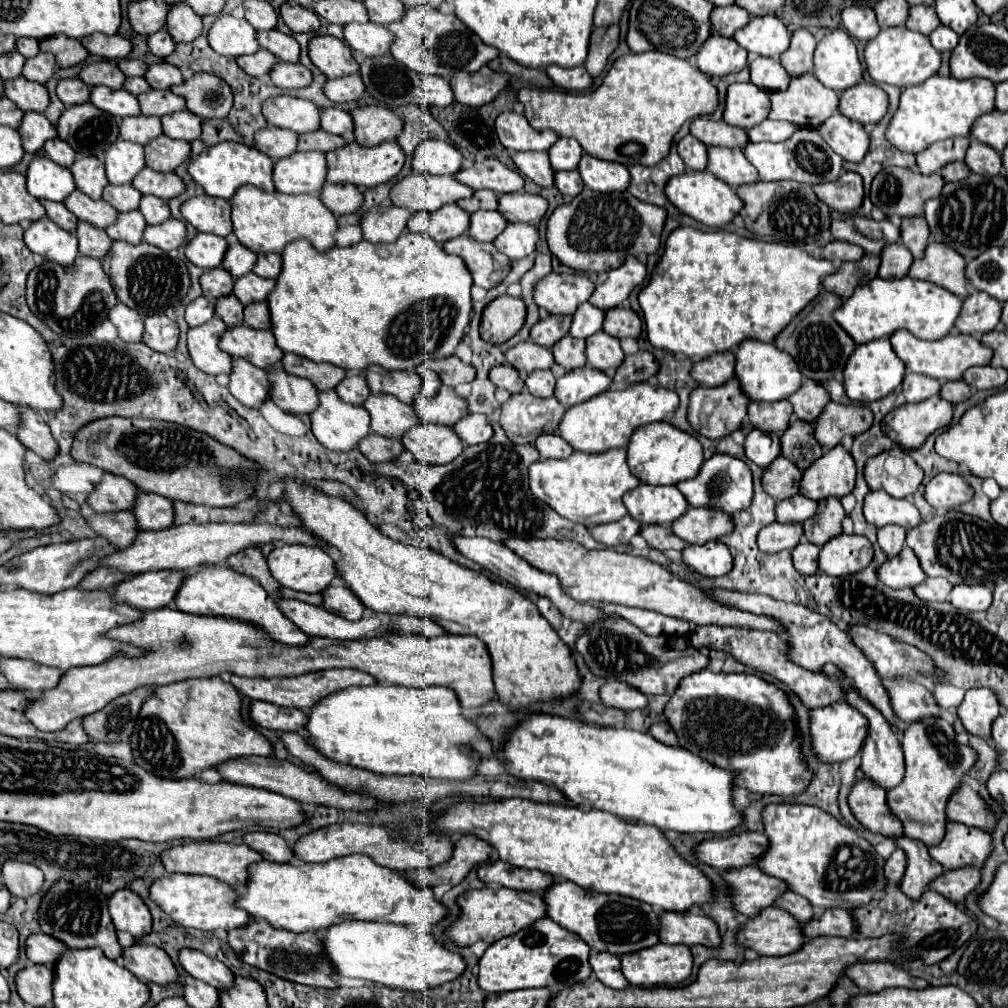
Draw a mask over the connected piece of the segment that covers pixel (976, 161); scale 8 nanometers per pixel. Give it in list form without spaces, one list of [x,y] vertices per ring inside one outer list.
[[[977,140],[971,142],[965,156],[965,164],[971,168],[971,172],[981,176],[997,176],[1001,172],[1001,156],[993,148]]]

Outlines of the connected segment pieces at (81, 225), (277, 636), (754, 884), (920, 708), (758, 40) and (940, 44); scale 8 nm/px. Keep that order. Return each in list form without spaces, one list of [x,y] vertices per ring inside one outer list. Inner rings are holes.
[[[83,220],[77,222],[75,234],[79,240],[79,254],[81,256],[91,256],[91,258],[103,260],[111,248],[111,244],[113,244],[113,240],[107,236],[105,230],[93,228],[91,224],[85,224]]]
[[[203,566],[201,572],[191,574],[183,580],[177,600],[177,608],[187,614],[197,614],[197,616],[223,616],[223,618],[233,618],[241,622],[249,622],[257,628],[261,628],[273,642],[283,642],[285,646],[305,646],[309,642],[309,636],[301,632],[285,614],[277,608],[275,600],[245,574],[237,574],[231,568],[221,568],[221,566]]]
[[[757,866],[723,872],[723,878],[731,886],[735,910],[747,918],[759,916],[761,910],[773,906],[775,900],[789,890],[783,880],[761,872]]]
[[[883,680],[883,686],[887,688],[893,710],[897,714],[892,730],[899,741],[902,741],[903,732],[913,722],[941,716],[941,708],[935,702],[933,692],[923,684],[911,680]]]
[[[775,14],[755,16],[745,28],[739,28],[733,38],[751,56],[779,58],[781,52],[789,48],[789,32],[785,24]]]
[[[937,26],[931,34],[929,34],[929,40],[931,40],[931,46],[939,52],[945,52],[945,50],[953,50],[959,42],[959,36],[951,30],[951,28],[945,28],[945,26]]]

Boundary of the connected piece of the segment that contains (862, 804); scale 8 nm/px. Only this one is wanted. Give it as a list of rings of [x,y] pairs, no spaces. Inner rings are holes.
[[[863,778],[857,782],[849,794],[849,806],[855,814],[855,818],[873,834],[881,834],[887,838],[901,838],[903,836],[903,824],[893,816],[885,790]]]

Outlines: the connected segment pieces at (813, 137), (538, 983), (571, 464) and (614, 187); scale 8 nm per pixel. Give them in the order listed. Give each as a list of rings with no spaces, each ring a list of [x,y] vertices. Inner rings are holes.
[[[797,130],[791,140],[783,142],[757,142],[745,146],[747,160],[757,168],[761,180],[797,180],[805,184],[833,182],[843,172],[843,160],[837,156],[829,144],[819,136],[817,130]]]
[[[543,918],[533,926],[497,940],[487,948],[479,960],[479,986],[487,994],[501,994],[523,988],[551,988],[559,992],[591,976],[589,966],[591,948],[575,934],[559,928],[551,918]]]
[[[611,448],[609,452],[601,454],[573,452],[573,456],[569,458],[537,460],[529,466],[531,492],[549,508],[553,508],[559,516],[585,526],[621,520],[627,514],[621,496],[637,486],[639,480],[631,474],[627,466],[625,448]]]
[[[583,154],[577,170],[583,184],[595,192],[623,192],[631,182],[631,176],[623,164],[605,162],[589,154]]]

